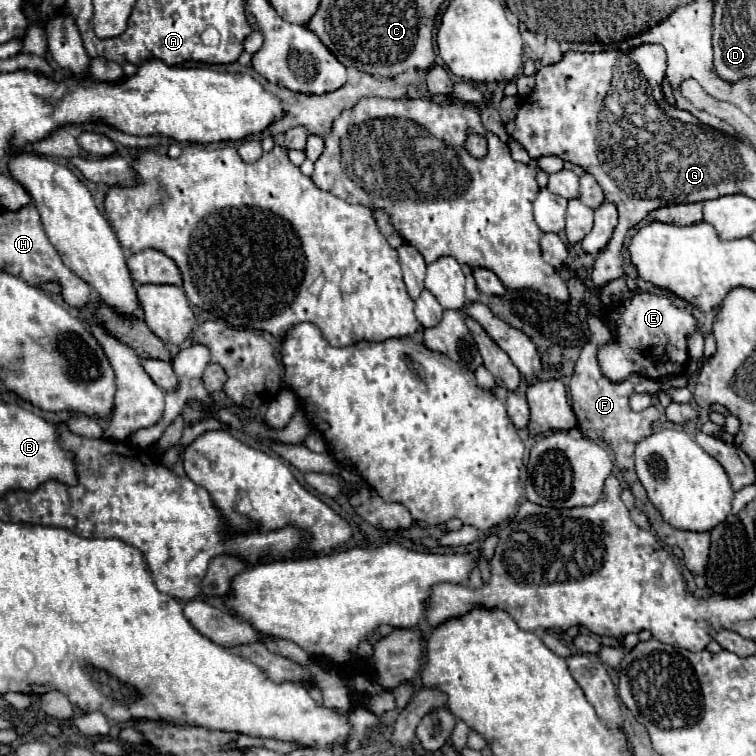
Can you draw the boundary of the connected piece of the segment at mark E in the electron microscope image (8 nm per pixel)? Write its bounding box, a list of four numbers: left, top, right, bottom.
[598,292,698,382]

